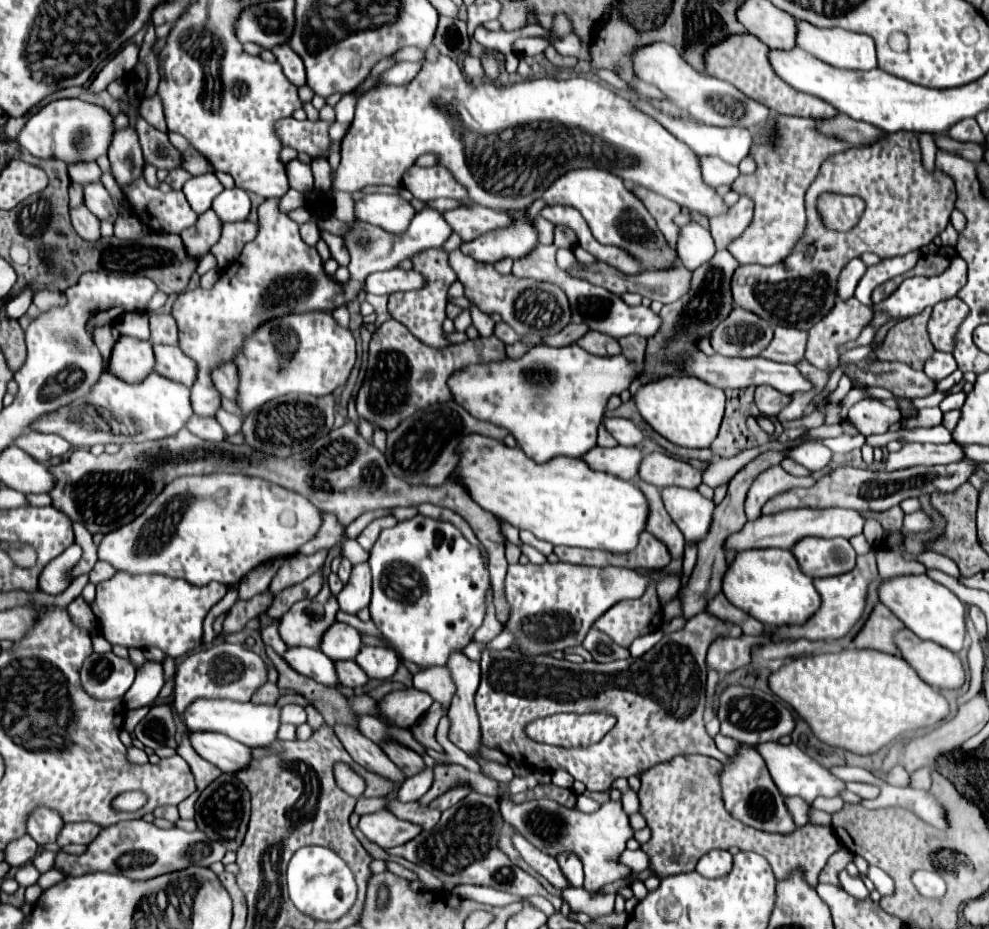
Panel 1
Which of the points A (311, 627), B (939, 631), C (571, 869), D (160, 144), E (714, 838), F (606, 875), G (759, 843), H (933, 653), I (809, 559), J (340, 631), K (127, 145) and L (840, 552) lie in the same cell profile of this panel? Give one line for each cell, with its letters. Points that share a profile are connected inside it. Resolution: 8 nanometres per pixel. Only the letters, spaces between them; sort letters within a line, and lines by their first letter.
A
B
C
D
E G
F
H
I L
J
K

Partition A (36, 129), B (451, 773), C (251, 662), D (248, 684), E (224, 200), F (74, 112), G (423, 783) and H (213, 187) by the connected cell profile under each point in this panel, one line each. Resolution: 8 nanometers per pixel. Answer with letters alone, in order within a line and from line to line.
A F
B
C D
E
G
H

